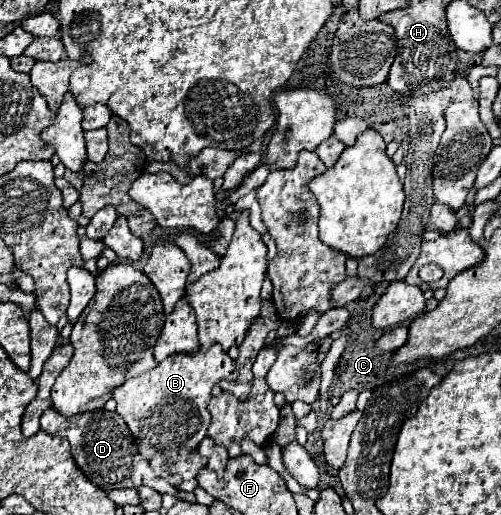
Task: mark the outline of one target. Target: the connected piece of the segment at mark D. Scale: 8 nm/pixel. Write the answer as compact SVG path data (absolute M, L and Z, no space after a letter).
M46 409L40 417L42 431L50 435L60 435L70 441L72 447L72 457L76 465L82 469L82 473L100 489L110 491L110 489L124 489L124 487L152 487L158 493L168 493L174 495L176 499L182 499L178 491L172 489L172 485L160 477L154 475L150 469L148 461L138 453L138 443L134 441L128 425L118 413L110 413L106 409L102 411L90 411L82 415L74 415L70 419L64 419L56 409Z

